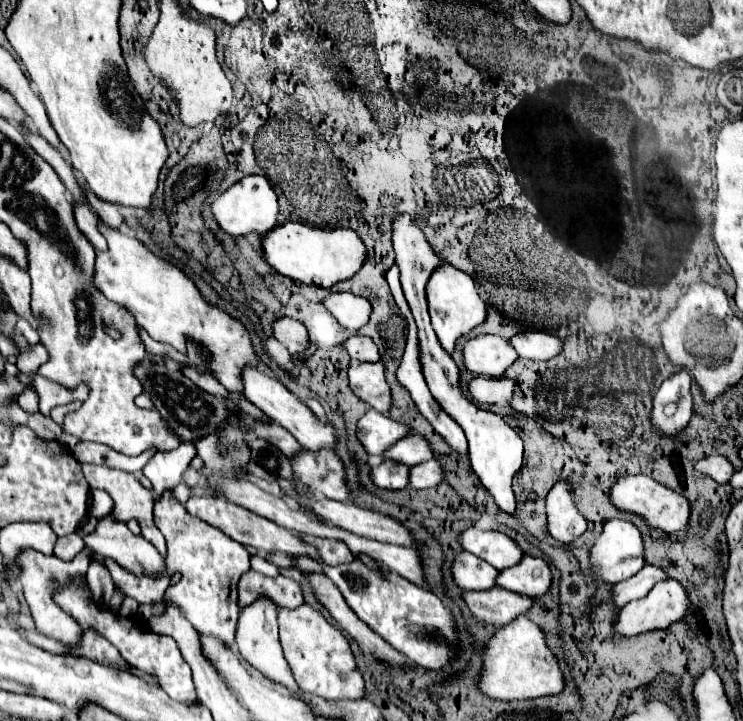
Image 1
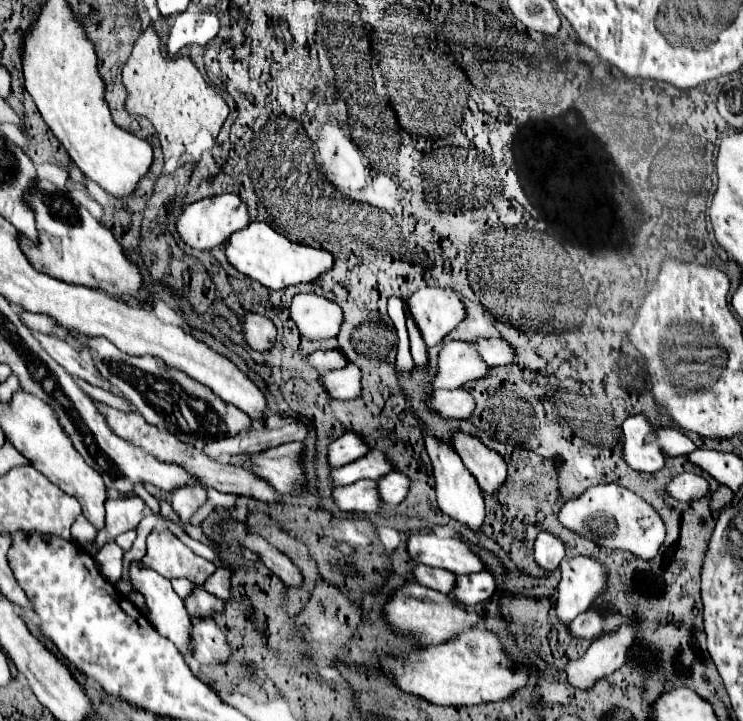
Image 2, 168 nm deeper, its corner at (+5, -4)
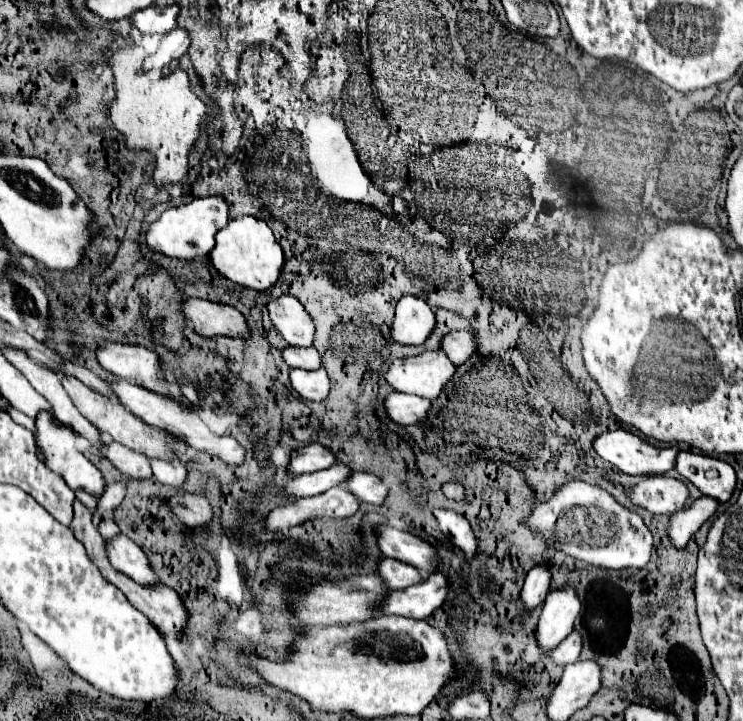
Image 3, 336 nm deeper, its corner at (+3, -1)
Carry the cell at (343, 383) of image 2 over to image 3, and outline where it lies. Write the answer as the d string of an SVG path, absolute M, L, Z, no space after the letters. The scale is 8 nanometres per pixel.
M319 367L315 371L305 369L291 369L289 373L291 387L309 401L323 401L329 393L329 377L325 375L325 369Z

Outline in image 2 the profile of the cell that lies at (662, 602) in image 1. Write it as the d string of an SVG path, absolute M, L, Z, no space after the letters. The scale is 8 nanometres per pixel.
M629 622L619 626L615 632L607 632L595 638L583 658L567 664L565 670L569 682L577 688L589 688L597 678L609 676L621 668L629 648L635 644L639 628L641 626L637 622Z

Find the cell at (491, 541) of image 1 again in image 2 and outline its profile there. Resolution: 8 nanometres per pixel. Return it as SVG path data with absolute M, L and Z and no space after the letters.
M415 534L407 542L407 550L415 562L445 568L455 574L471 574L487 570L485 562L459 538L437 538L435 534Z

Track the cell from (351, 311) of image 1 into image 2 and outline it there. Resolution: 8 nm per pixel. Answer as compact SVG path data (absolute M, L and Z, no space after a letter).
M297 294L289 306L291 318L309 340L333 338L343 326L343 308L317 294Z

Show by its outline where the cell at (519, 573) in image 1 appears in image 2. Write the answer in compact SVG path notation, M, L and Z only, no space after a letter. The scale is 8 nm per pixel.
M479 572L471 576L459 576L459 584L453 592L455 600L467 606L475 606L493 598L497 588L497 578L491 572Z

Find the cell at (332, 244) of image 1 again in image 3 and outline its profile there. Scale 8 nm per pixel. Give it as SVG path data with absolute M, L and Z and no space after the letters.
M239 217L231 219L223 229L215 235L215 247L207 255L213 271L241 287L267 291L275 285L281 269L283 269L283 251L273 237L273 231L267 227L263 219L257 217Z

